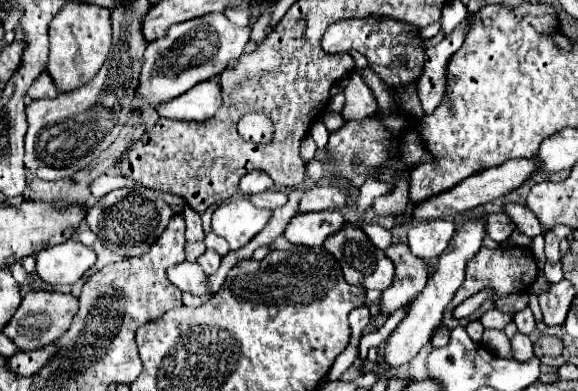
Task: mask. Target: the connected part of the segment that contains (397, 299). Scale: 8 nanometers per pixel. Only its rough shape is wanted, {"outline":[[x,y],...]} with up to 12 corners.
{"outline":[[406,244],[386,256],[396,276],[382,292],[380,312],[392,314],[426,286],[428,268]]}

